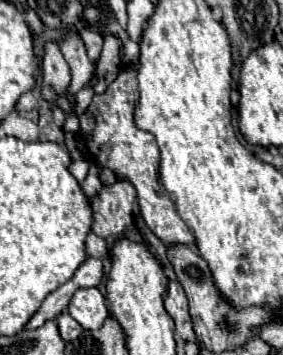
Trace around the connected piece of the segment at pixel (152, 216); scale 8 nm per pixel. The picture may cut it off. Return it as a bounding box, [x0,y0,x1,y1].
[87,66,195,246]

